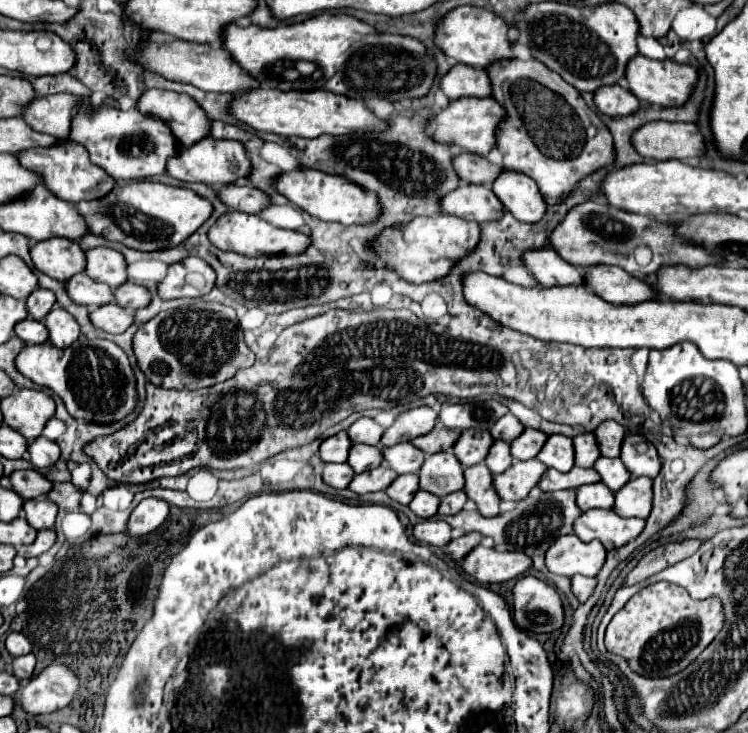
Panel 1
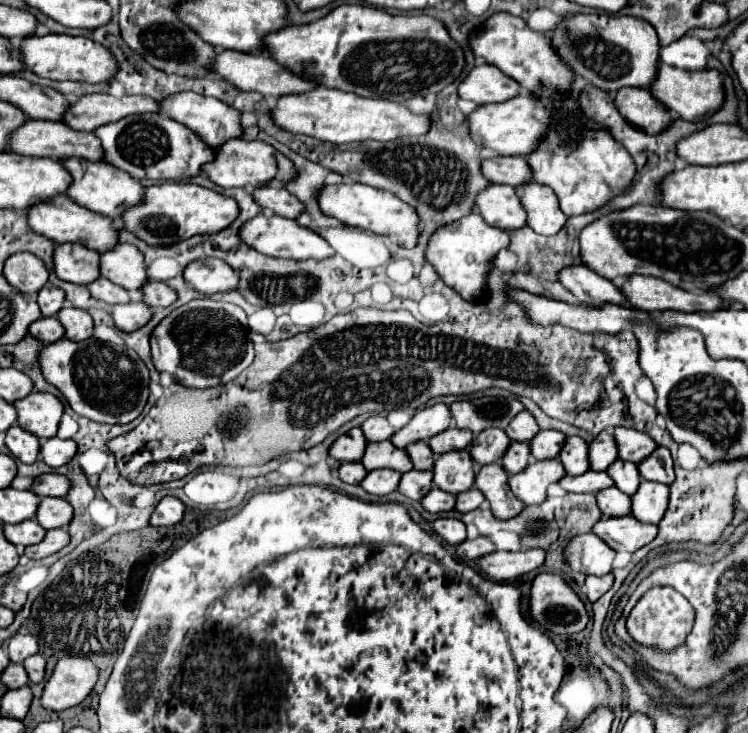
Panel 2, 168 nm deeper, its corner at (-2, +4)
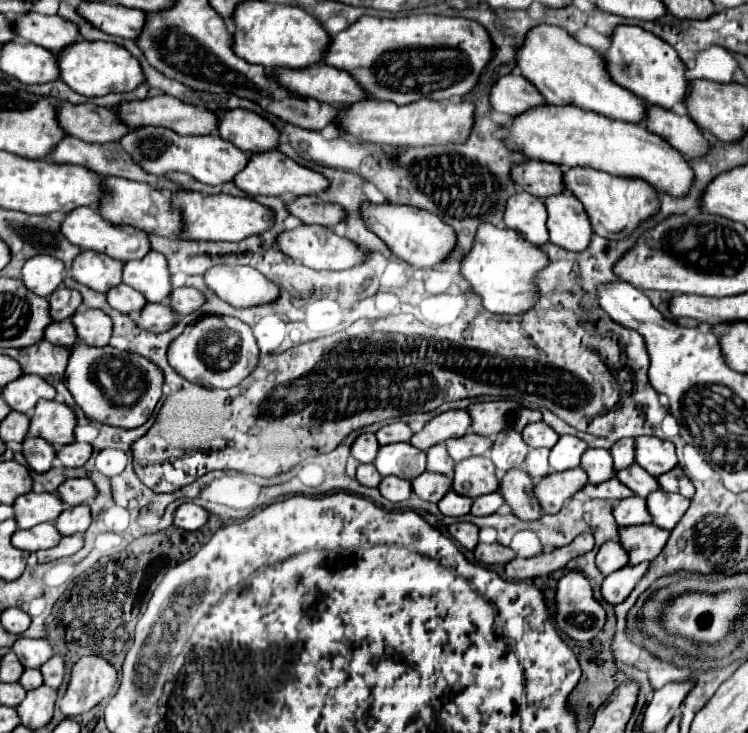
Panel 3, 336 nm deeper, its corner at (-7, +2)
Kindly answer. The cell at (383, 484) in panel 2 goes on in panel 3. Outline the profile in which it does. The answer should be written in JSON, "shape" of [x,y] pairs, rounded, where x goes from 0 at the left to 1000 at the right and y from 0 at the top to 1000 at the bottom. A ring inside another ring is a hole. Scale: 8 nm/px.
{"shape":[[[513,651],[505,662],[505,670],[511,673],[511,678],[516,678],[524,686],[543,683],[551,675],[548,656],[537,656],[535,651]]]}

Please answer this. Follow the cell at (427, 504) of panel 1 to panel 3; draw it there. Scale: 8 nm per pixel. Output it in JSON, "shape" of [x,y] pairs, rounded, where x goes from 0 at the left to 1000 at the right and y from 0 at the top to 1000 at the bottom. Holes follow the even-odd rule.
{"shape":[[[602,667],[602,673],[596,673],[596,678],[591,678],[591,683],[586,686],[586,694],[594,700],[594,703],[602,703],[602,705],[615,705],[615,703],[623,703],[628,697],[628,689],[631,689],[631,681],[628,678],[620,678],[620,675],[612,675]]]}

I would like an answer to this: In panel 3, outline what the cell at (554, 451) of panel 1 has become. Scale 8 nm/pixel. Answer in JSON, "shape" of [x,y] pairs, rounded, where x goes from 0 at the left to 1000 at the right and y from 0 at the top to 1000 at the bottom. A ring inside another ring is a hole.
{"shape":[[[783,613],[778,621],[775,637],[786,645],[789,659],[805,659],[813,656],[821,648],[818,640],[818,623],[810,613]]]}

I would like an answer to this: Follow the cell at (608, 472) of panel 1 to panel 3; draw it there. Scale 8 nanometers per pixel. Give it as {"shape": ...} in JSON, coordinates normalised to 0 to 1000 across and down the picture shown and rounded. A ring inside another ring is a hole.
{"shape":[[[853,632],[842,634],[842,640],[832,640],[824,645],[824,651],[840,664],[845,667],[853,678],[866,678],[872,670],[880,667],[880,656],[864,645]]]}

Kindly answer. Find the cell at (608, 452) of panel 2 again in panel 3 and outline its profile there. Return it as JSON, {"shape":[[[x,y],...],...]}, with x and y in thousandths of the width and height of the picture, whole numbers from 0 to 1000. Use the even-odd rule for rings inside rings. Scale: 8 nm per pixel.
{"shape":[[[829,599],[816,610],[816,621],[821,623],[821,643],[829,643],[848,632],[848,599]]]}

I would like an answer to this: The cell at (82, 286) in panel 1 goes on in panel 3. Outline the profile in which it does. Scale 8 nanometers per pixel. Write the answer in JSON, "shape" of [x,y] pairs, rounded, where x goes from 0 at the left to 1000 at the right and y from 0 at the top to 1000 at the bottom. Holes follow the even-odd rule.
{"shape":[[[166,386],[147,394],[142,400],[142,408],[144,408],[144,416],[150,422],[158,422],[163,427],[187,427],[190,419],[195,416],[193,402],[184,400],[182,394],[176,394],[174,389],[166,389]]]}

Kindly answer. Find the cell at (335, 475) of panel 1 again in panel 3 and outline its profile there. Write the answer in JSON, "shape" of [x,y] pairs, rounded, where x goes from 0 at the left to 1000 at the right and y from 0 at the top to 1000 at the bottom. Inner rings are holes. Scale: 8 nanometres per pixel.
{"shape":[[[479,634],[476,656],[489,664],[503,664],[511,656],[511,648],[500,640],[500,634]]]}

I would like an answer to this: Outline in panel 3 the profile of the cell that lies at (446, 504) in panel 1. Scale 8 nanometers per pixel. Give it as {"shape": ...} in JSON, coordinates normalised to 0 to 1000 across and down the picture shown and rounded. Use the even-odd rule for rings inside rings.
{"shape":[[[660,670],[660,673],[652,673],[652,675],[647,675],[647,678],[634,681],[628,700],[631,700],[631,703],[658,703],[658,700],[666,697],[666,692],[668,692],[671,686],[674,686],[671,675],[668,675],[666,670]]]}

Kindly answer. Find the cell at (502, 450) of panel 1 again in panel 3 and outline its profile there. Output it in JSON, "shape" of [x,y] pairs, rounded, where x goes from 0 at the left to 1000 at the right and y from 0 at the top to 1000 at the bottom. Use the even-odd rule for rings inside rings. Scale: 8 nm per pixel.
{"shape":[[[709,613],[703,629],[701,629],[701,640],[703,645],[711,651],[714,659],[719,659],[727,648],[735,645],[733,637],[733,613]]]}

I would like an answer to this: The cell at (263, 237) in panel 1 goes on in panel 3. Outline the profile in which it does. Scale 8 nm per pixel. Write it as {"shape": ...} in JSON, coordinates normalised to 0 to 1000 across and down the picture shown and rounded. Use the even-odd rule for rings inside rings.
{"shape":[[[401,307],[390,315],[377,315],[372,321],[372,340],[377,340],[377,345],[382,345],[393,356],[401,356],[414,367],[455,370],[455,367],[468,367],[471,362],[479,362],[487,353],[487,345],[471,329],[465,329],[463,323],[452,323],[436,310],[425,307]]]}

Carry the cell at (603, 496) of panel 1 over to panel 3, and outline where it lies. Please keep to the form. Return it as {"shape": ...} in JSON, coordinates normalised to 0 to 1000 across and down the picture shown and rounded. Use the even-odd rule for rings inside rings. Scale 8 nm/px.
{"shape":[[[845,675],[845,678],[826,683],[821,692],[821,708],[829,719],[869,714],[869,703],[864,697],[864,683],[853,675]]]}

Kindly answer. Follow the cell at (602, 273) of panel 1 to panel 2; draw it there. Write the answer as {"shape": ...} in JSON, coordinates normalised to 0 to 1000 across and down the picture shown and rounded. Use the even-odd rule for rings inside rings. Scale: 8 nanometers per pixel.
{"shape":[[[846,375],[830,392],[836,405],[846,419],[857,419],[860,424],[908,424],[908,427],[929,427],[929,424],[959,424],[964,419],[977,419],[956,400],[918,400],[908,392],[886,381],[868,381],[857,375]]]}

